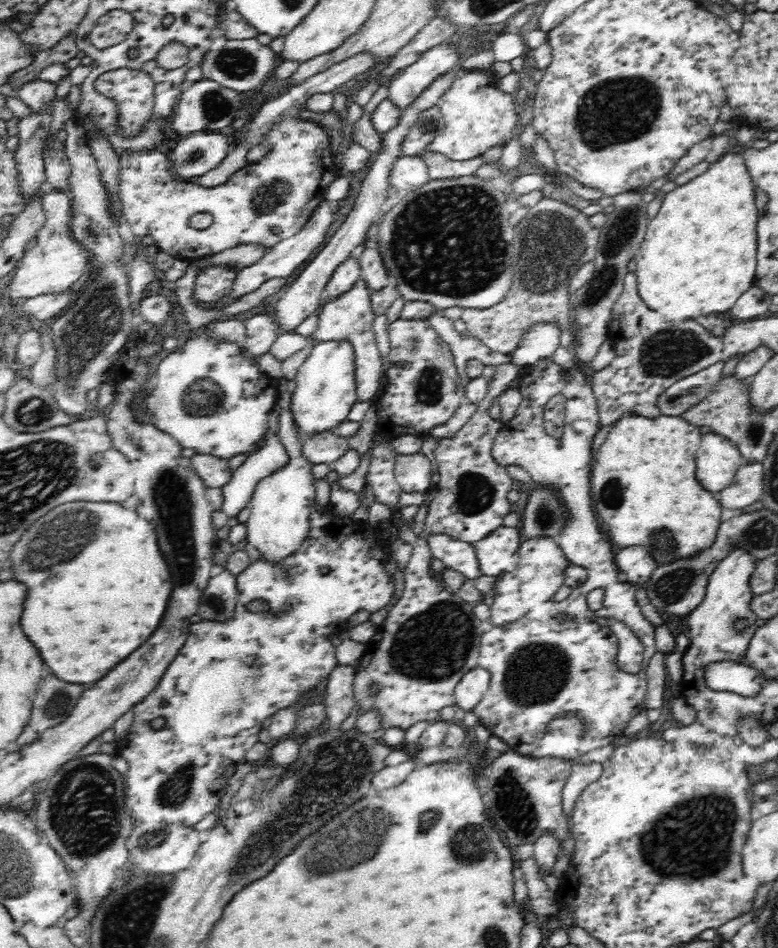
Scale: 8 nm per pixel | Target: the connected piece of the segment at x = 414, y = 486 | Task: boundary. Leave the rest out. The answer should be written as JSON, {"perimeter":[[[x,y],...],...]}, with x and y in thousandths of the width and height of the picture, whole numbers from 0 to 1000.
{"perimeter":[[[541,476],[536,479],[509,477],[506,501],[515,518],[522,520],[549,519],[555,503],[554,487]]]}

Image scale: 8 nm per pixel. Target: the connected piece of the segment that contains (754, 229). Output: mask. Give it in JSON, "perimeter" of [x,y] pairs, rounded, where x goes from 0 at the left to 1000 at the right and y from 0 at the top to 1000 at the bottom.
{"perimeter":[[[943,157],[932,164],[928,164],[913,177],[909,177],[902,184],[891,188],[887,192],[878,195],[870,195],[861,203],[851,205],[851,216],[843,228],[833,233],[828,253],[820,264],[820,268],[814,273],[817,275],[817,285],[815,291],[819,294],[820,308],[830,322],[838,327],[846,329],[869,329],[869,331],[882,331],[887,335],[892,333],[901,334],[915,331],[924,331],[938,327],[942,321],[956,310],[967,301],[972,292],[972,281],[974,275],[974,219],[972,218],[972,193],[959,176],[958,167]]]}

